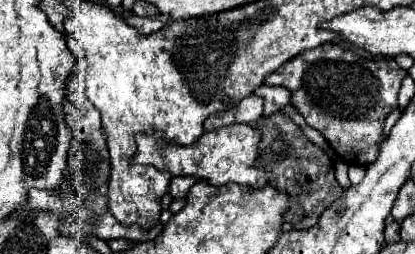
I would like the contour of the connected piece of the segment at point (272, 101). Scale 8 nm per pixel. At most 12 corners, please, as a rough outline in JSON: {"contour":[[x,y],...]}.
{"contour":[[261,85],[255,95],[265,101],[265,113],[273,115],[291,103],[285,87]]}

